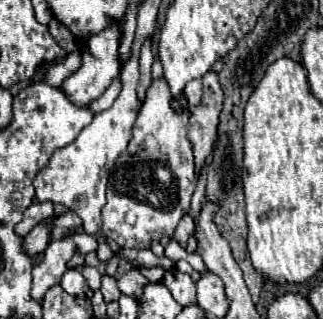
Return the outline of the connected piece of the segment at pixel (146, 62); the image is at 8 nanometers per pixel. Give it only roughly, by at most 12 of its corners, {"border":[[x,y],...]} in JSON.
{"border":[[153,39],[141,47],[141,79],[137,85],[139,101],[151,83]]}

